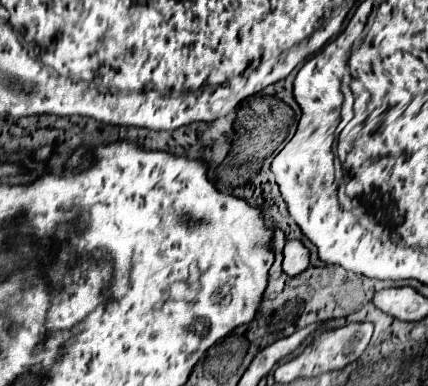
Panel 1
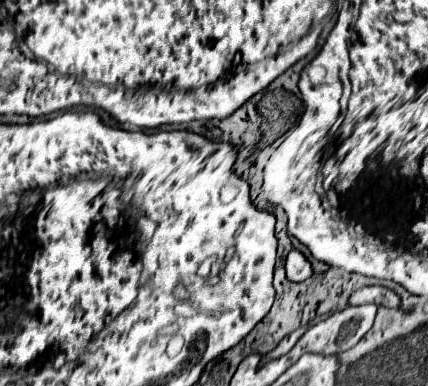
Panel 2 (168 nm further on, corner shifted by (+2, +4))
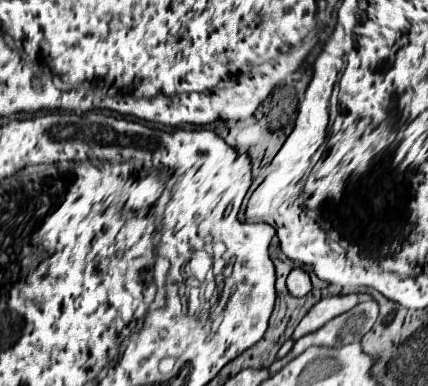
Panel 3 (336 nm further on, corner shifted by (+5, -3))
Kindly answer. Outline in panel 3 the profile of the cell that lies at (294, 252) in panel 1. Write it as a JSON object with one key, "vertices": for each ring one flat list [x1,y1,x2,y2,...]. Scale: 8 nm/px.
{"vertices":[[293,269,287,277,287,289,293,297,303,297,311,291,311,279,303,269]]}

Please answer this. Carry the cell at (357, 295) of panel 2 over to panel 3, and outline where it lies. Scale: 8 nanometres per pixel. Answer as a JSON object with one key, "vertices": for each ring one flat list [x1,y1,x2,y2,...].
{"vertices":[[337,295,337,297,325,297,321,299,303,319,301,323,297,325,297,329,293,331,291,339,297,341,301,339,303,335,307,333,313,333,317,331,319,327,323,327,327,321,331,321,333,317,337,315,343,315,347,313,353,305,359,303,359,297,357,295]]}

